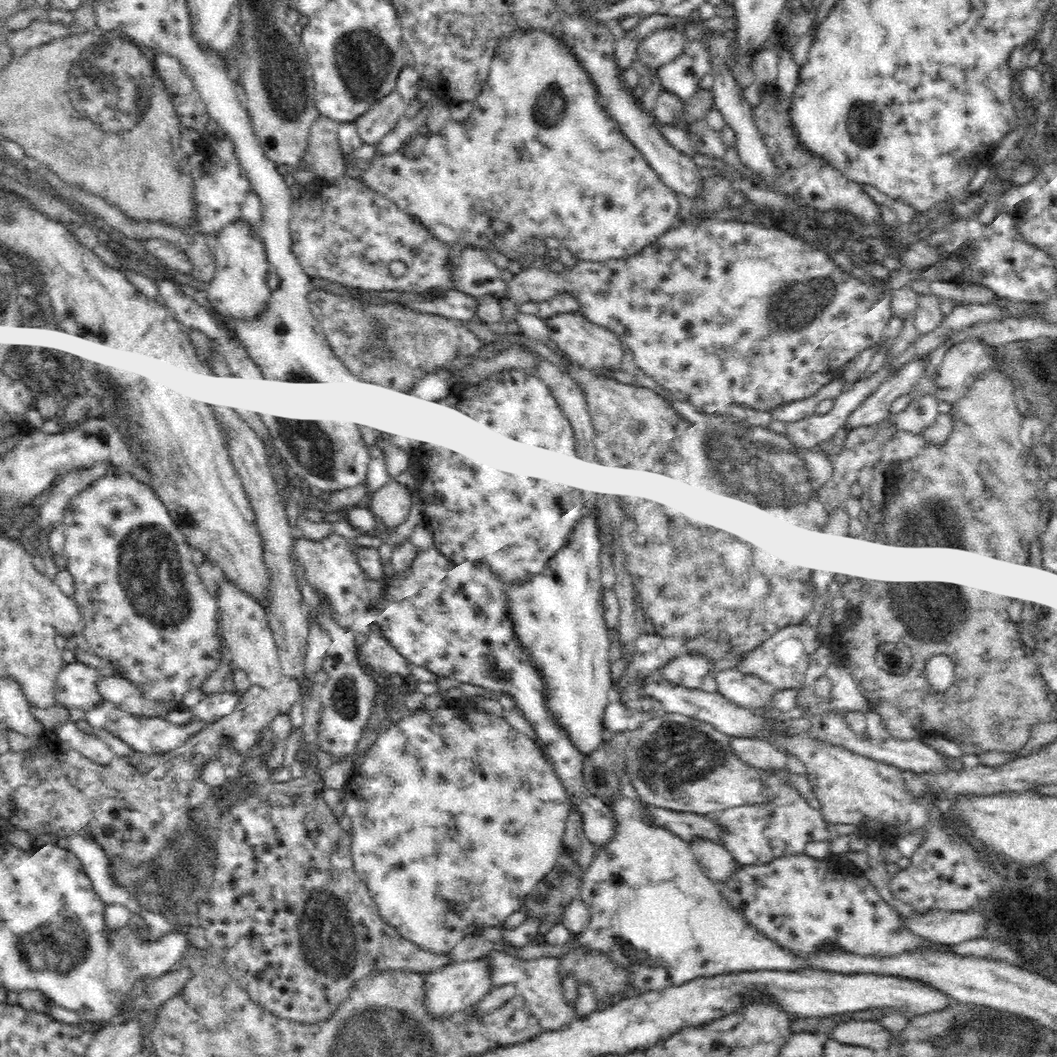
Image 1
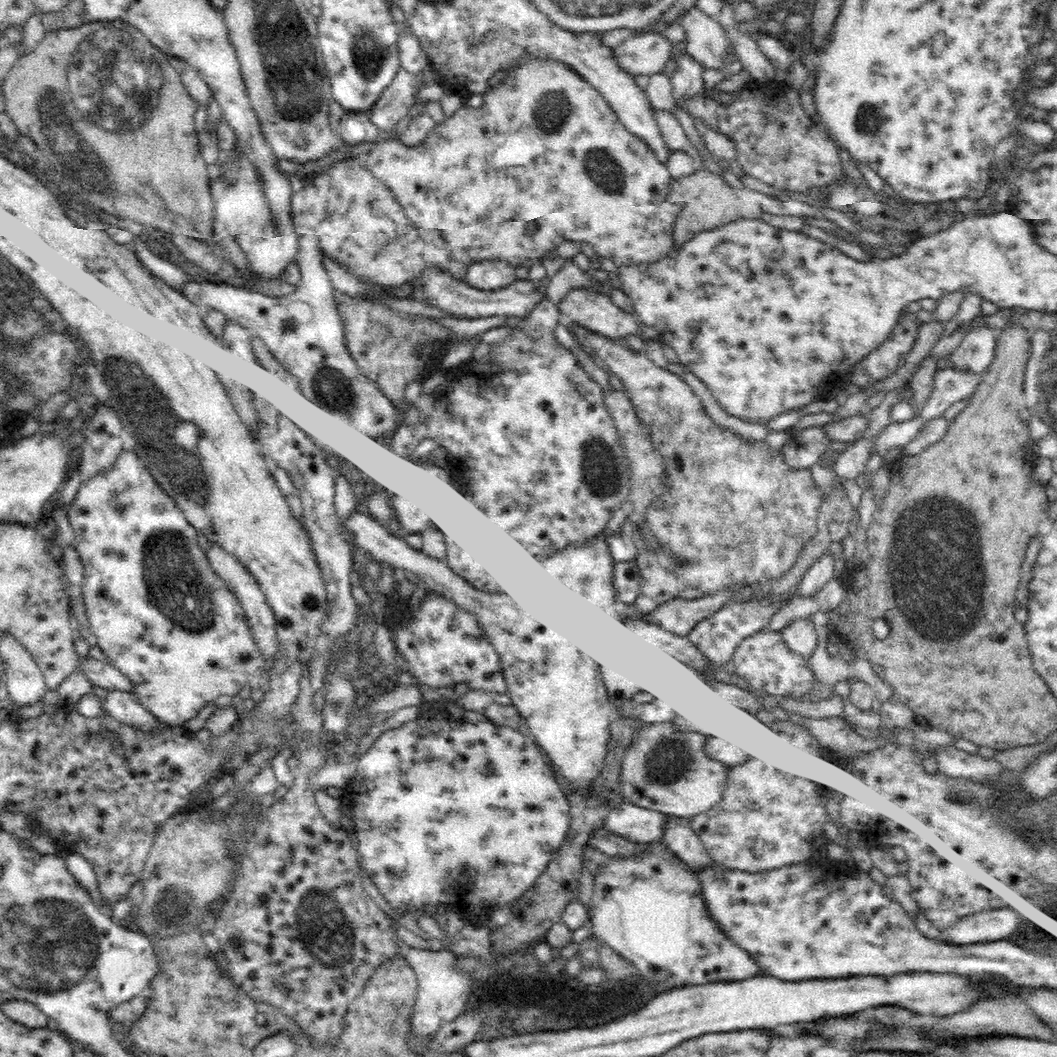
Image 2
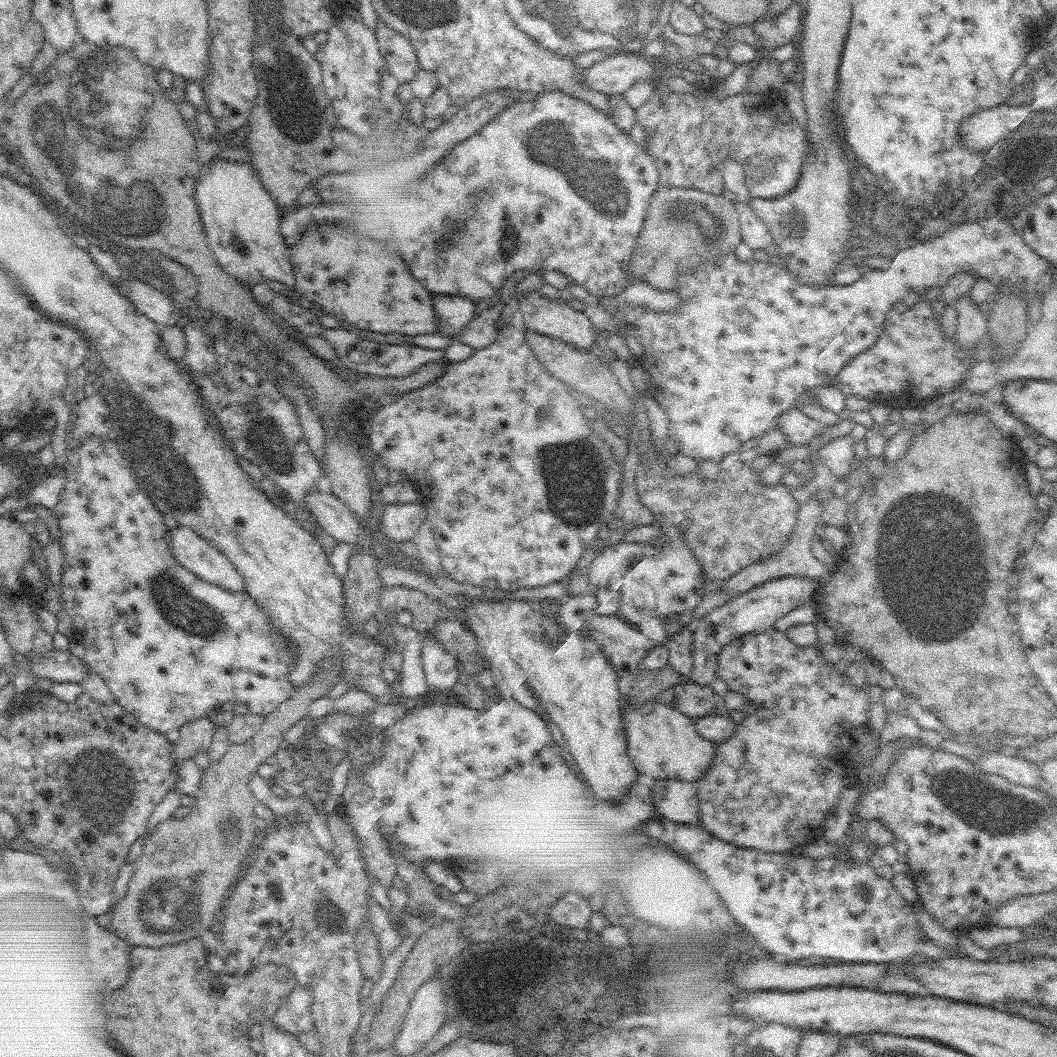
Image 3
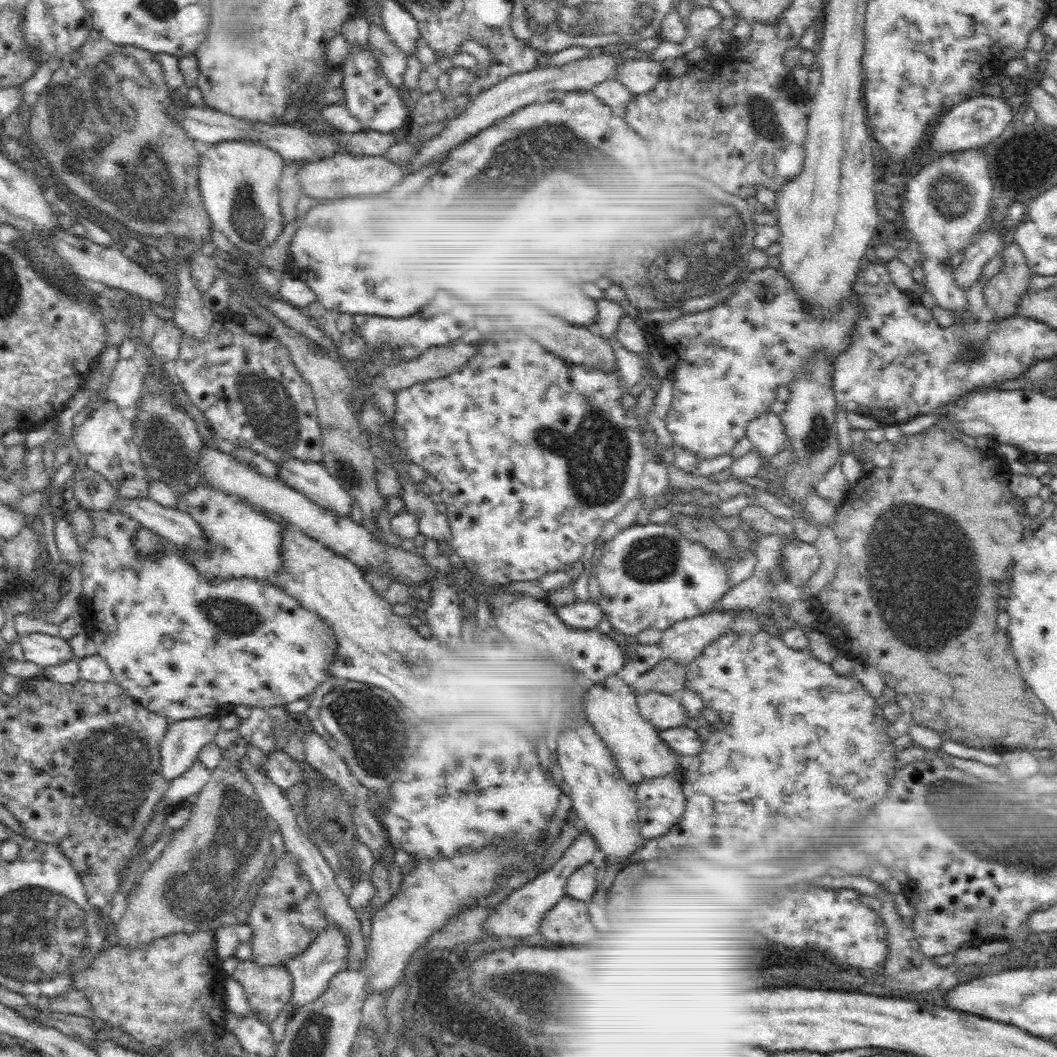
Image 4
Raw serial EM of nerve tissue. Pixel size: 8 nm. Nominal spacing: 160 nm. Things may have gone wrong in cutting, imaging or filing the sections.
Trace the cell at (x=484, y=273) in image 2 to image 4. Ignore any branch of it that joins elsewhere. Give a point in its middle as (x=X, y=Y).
(x=387, y=341)

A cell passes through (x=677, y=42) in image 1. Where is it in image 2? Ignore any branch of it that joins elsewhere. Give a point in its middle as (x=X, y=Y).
(x=645, y=55)

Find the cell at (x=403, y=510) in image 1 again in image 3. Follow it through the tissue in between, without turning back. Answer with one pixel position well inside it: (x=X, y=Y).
(x=402, y=522)

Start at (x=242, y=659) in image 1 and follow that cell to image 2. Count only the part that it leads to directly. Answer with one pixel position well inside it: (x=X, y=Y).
(x=245, y=587)

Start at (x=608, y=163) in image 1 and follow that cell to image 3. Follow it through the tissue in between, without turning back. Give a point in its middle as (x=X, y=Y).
(x=554, y=185)

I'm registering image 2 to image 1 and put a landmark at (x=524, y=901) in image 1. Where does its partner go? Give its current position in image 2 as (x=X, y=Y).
(x=520, y=902)

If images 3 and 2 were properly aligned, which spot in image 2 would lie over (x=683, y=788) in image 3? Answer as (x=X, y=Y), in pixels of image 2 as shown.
(x=673, y=815)

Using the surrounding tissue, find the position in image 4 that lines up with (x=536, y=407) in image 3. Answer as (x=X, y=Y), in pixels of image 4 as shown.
(x=546, y=396)

